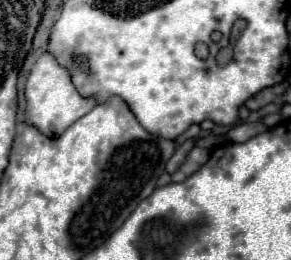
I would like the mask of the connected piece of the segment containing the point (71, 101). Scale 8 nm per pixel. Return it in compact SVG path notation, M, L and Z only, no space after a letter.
M44 52L36 60L26 80L26 122L28 124L36 126L46 136L58 136L80 116L90 112L94 106L96 106L96 98L84 98L78 94L78 90L72 84L72 72L66 66L60 66L56 56L52 56L50 52Z

